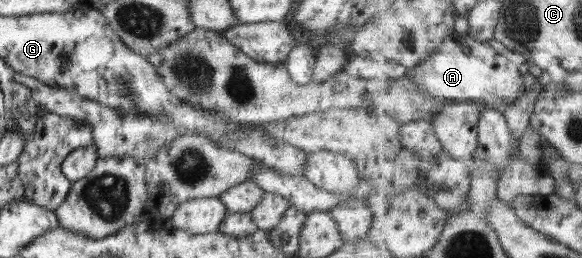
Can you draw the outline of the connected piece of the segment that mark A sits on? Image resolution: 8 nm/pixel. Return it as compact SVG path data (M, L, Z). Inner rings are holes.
M455 33L446 38L441 49L411 69L409 76L414 77L421 93L428 91L449 100L484 102L494 109L504 110L526 93L523 65L528 59L529 52L517 53L497 38L480 42L469 34Z

